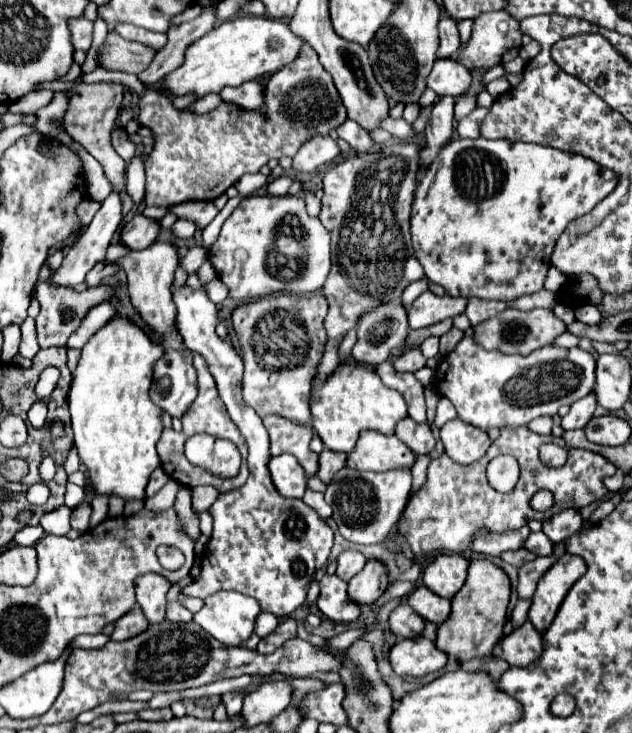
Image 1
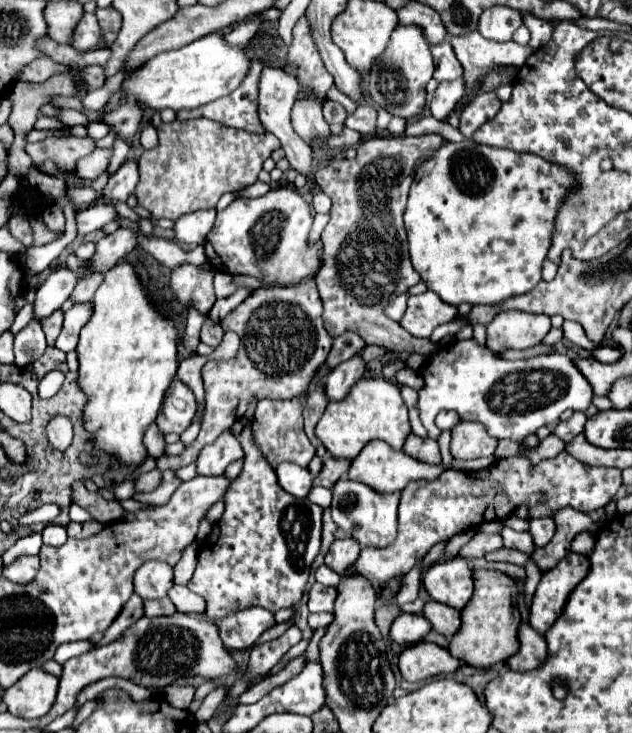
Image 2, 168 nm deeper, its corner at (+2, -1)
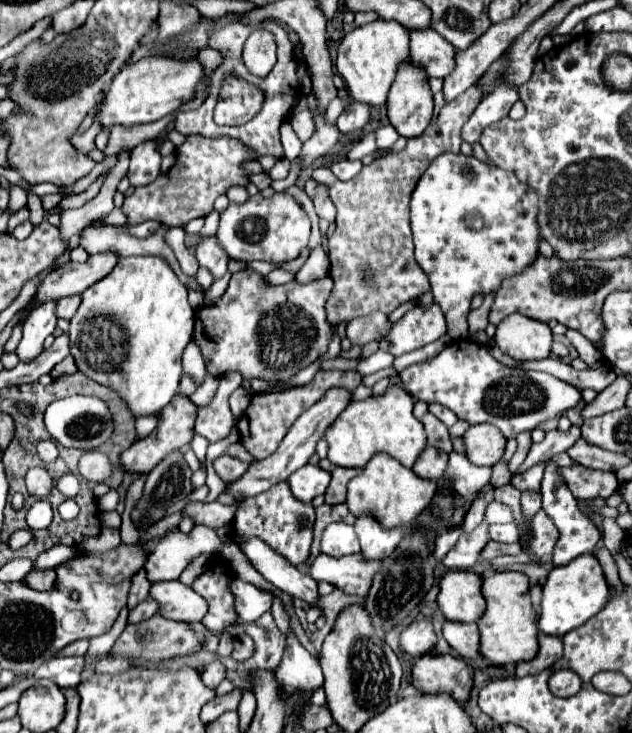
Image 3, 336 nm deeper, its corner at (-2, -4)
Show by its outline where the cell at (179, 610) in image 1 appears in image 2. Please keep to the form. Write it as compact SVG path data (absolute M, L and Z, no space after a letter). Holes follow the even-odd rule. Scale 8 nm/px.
M169 598L147 600L147 602L145 602L145 616L147 616L147 618L155 618L155 616L173 616L173 614L177 614L177 608L173 606L173 602L169 602Z

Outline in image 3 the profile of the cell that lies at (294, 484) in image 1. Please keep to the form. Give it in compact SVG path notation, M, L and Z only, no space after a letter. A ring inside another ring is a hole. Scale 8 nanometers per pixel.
M303 465L289 477L289 487L293 495L303 501L311 503L317 495L323 495L331 481L331 473L323 471L319 465Z

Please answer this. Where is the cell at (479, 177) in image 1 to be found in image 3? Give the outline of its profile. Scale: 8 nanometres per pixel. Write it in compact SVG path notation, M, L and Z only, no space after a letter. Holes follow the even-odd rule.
M445 153L441 157L437 157L433 161L433 165L427 167L427 171L423 173L423 177L419 179L413 195L411 195L411 229L413 229L413 241L415 241L415 259L417 263L421 265L421 269L429 275L429 281L431 281L431 293L435 297L435 303L441 307L441 311L445 313L445 319L447 319L447 335L451 339L459 339L459 337L469 337L469 329L467 329L467 315L471 311L471 299L475 293L483 293L487 295L489 291L497 291L501 281L503 279L509 279L517 273L521 273L525 267L529 267L537 253L539 253L539 247L537 247L537 241L541 239L541 233L539 233L539 227L537 227L537 197L535 197L535 191L529 189L525 183L517 181L513 173L509 171L503 171L495 165L485 165L481 163L479 159L475 157L465 157L463 153Z

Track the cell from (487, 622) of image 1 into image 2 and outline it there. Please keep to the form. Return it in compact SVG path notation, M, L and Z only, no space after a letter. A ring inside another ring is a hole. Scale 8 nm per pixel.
M475 570L473 582L473 598L465 604L465 610L461 610L461 626L449 642L449 652L463 664L487 670L517 652L517 626L521 622L521 616L513 604L517 584L511 576L497 570Z

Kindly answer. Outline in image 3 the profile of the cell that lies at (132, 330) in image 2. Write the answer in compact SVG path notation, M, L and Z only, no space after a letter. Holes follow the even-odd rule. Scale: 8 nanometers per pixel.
M161 255L119 257L113 271L81 293L81 305L69 321L69 345L77 369L89 379L117 391L135 417L153 415L177 395L181 379L181 355L191 341L193 309L187 301L187 289Z

